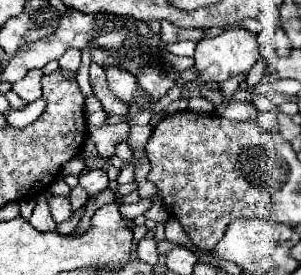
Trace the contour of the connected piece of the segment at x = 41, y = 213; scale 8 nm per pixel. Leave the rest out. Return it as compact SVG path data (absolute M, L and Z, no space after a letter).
M39 196L37 198L37 206L33 210L33 226L37 230L41 230L41 232L49 232L49 230L55 230L57 228L57 224L51 218L51 212L49 212L47 198L45 196Z

